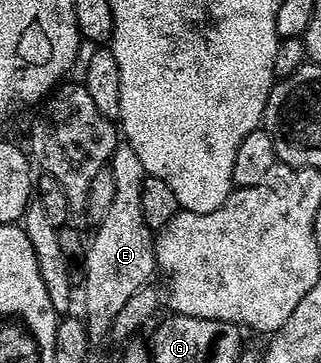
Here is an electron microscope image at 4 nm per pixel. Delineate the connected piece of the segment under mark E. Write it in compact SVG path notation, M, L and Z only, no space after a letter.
M126 142L118 143L109 161L109 169L115 179L114 202L110 211L104 216L103 221L96 227L94 238L90 239L86 249L85 258L85 314L87 319L87 329L90 343L105 342L109 337L109 330L118 315L123 304L135 296L137 292L145 286L150 285L149 277L156 273L156 245L155 236L150 227L146 224L146 218L142 210L142 186L143 180L147 177L143 164L139 161L139 156L135 155L135 150Z

